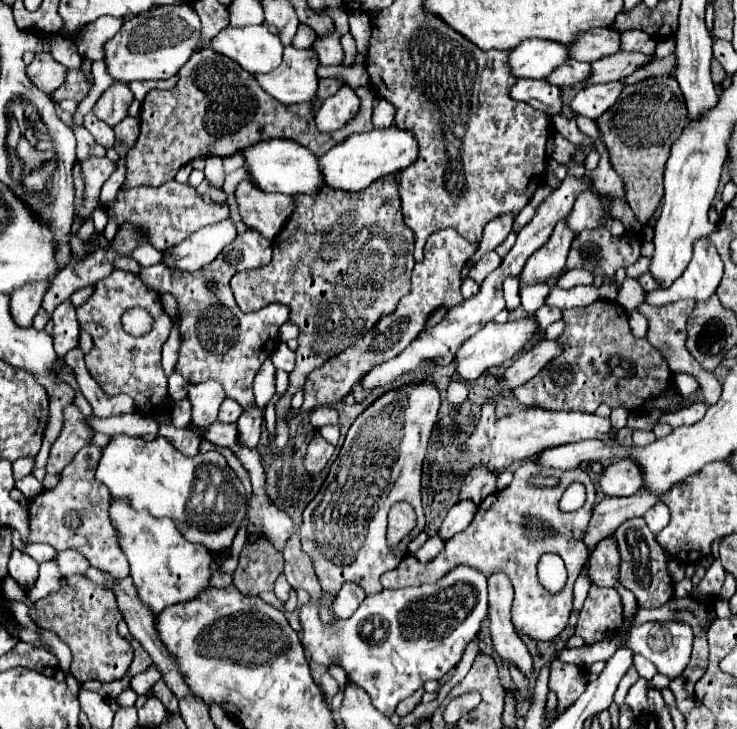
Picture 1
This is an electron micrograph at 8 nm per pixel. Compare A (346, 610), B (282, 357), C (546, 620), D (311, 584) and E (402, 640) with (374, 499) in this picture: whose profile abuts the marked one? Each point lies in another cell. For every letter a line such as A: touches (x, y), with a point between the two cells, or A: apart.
A: touches (353, 581)
B: apart
C: touches (391, 569)
D: touches (310, 560)
E: touches (329, 591)

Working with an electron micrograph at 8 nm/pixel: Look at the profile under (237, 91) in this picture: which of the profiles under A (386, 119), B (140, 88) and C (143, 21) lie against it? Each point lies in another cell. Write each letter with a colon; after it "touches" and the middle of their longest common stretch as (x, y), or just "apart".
A: touches (373, 112)
B: touches (159, 88)
C: touches (187, 61)

